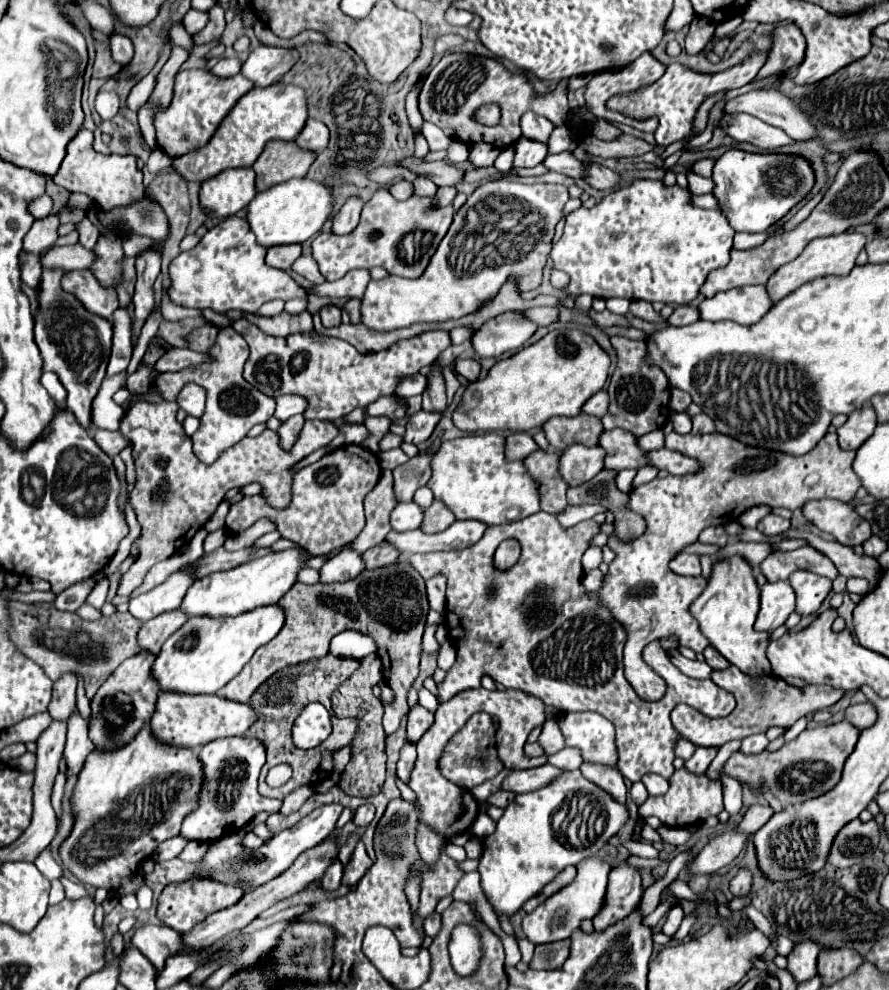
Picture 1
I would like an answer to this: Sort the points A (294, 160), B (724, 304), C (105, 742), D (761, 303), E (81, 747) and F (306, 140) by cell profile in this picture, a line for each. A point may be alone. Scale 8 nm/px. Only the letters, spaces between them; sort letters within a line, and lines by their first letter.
A
B D
C
E
F

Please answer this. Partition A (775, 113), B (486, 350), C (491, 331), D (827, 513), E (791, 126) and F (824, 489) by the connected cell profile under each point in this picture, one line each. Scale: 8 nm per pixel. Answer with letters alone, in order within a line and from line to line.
A E
B C
D
F

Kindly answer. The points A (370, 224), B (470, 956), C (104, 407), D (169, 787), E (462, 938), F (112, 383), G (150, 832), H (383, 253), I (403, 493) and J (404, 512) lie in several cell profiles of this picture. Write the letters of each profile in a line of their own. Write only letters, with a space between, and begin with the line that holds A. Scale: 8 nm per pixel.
A H
B E
C F
D G
I
J

